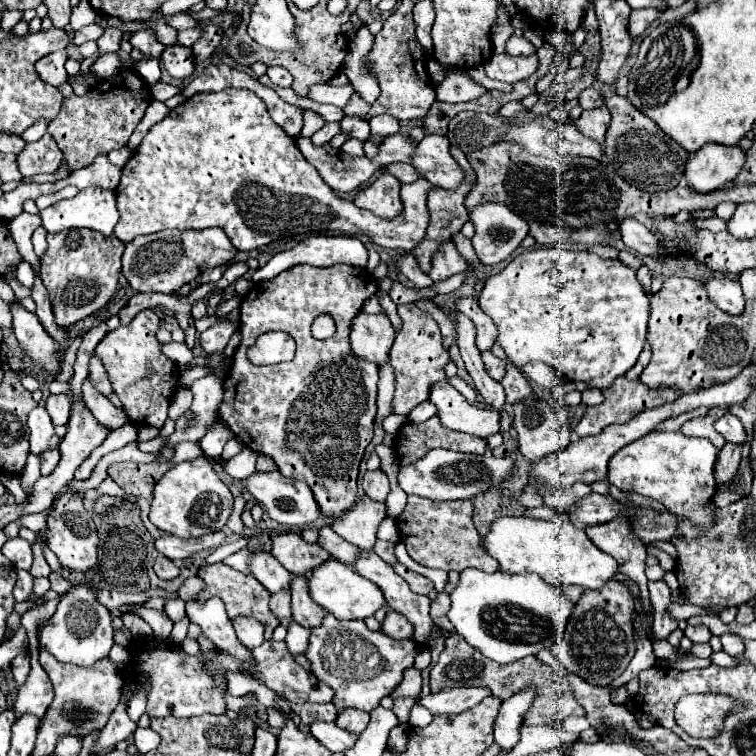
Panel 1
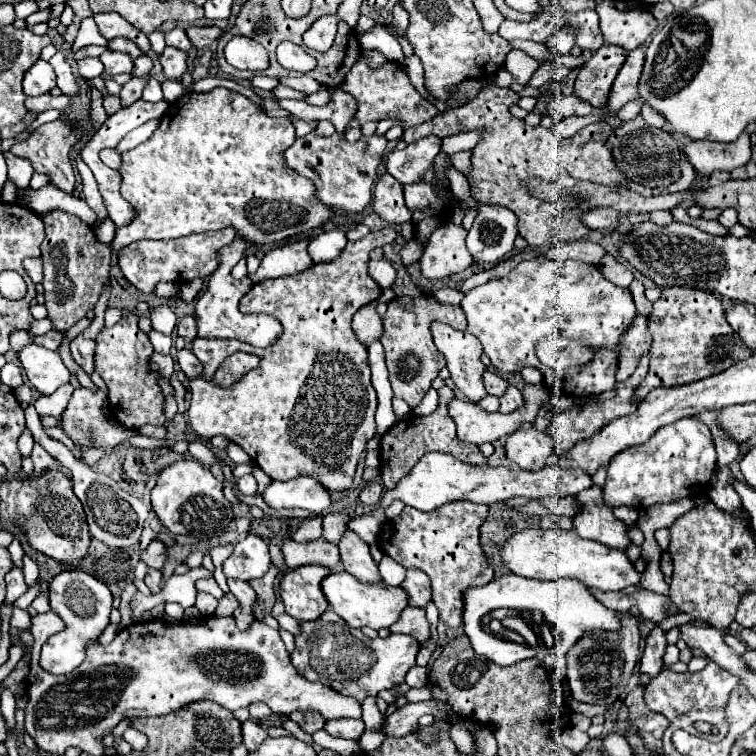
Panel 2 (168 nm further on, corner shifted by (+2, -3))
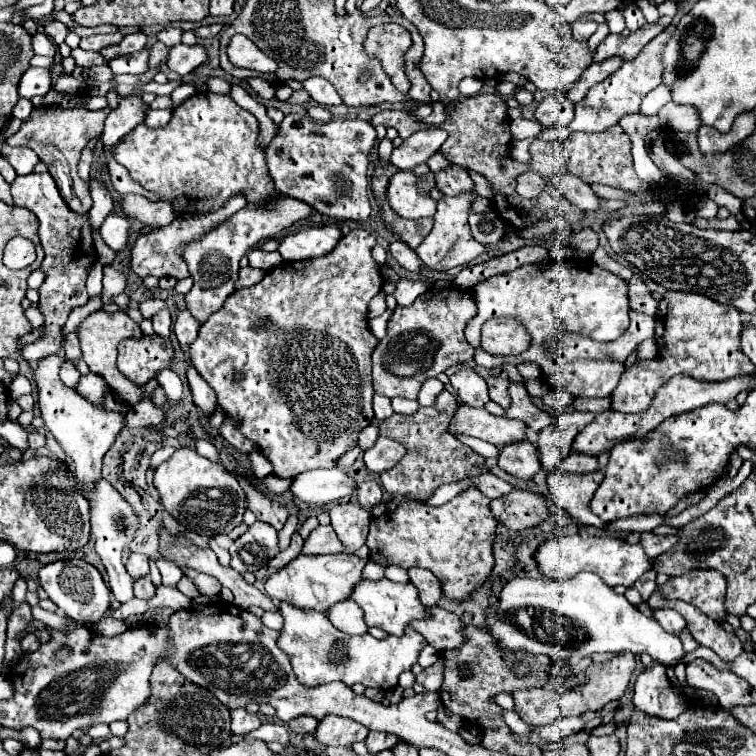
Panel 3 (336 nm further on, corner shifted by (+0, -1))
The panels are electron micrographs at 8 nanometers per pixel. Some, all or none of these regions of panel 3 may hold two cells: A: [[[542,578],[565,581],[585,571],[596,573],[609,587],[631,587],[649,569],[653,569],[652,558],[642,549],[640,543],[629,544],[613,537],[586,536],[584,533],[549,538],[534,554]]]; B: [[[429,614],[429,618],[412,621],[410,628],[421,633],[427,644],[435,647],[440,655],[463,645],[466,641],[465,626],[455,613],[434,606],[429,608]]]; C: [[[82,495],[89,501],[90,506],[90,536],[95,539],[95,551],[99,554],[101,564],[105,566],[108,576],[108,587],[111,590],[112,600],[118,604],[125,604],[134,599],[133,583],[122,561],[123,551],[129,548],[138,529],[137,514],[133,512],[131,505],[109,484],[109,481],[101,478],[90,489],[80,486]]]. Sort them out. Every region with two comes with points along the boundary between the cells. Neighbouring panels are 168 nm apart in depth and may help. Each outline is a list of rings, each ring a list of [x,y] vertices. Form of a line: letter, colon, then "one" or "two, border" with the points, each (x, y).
A: one
B: one
C: one

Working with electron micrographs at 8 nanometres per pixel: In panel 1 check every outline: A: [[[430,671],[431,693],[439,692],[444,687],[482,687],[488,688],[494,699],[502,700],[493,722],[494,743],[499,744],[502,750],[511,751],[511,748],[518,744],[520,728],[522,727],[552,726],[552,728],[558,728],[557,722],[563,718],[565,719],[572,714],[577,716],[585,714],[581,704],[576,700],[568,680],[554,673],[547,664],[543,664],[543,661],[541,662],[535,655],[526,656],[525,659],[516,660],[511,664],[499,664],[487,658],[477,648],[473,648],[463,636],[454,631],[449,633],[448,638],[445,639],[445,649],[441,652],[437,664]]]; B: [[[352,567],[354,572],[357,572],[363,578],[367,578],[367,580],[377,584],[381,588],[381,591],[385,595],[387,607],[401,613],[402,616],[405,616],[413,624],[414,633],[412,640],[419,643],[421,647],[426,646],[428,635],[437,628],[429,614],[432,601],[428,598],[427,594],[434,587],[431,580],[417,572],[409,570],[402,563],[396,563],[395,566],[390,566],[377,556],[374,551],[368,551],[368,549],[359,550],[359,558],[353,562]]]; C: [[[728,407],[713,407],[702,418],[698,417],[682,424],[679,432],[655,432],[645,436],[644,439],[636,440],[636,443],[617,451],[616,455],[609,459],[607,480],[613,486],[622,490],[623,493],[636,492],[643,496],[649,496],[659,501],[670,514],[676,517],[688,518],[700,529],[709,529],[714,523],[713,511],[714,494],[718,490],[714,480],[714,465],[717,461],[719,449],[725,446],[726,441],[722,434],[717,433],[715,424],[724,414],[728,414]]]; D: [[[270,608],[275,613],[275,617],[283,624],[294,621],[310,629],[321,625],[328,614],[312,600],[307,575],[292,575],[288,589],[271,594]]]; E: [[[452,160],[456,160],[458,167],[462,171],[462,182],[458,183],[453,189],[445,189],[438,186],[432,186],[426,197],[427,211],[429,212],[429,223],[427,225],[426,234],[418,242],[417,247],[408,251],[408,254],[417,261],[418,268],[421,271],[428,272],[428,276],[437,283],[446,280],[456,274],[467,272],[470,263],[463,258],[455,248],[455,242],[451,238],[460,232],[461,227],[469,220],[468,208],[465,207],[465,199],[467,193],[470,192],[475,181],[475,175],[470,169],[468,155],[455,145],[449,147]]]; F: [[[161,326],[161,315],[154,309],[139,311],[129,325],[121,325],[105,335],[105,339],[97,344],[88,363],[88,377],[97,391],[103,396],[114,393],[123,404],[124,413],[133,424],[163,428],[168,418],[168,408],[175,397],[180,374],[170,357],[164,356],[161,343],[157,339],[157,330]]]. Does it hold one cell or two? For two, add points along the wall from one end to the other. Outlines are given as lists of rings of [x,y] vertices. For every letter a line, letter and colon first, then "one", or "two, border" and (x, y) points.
A: two, border (502, 701), (525, 688), (530, 688), (533, 691), (533, 700), (522, 716), (522, 726)
B: two, border (393, 566), (394, 571), (412, 591), (417, 594), (426, 595)
C: two, border (679, 431), (686, 435), (706, 437), (718, 449)
D: two, border (288, 589), (289, 605), (292, 620)
E: two, border (450, 239), (446, 239), (432, 253), (428, 272)
F: two, border (95, 352), (102, 362), (113, 392)

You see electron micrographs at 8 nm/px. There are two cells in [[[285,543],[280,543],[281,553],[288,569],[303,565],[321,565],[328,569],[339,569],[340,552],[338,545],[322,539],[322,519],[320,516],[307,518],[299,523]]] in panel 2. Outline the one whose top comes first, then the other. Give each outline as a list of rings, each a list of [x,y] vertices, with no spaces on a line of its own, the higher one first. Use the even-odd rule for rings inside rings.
[[[320,516],[307,518],[299,524],[298,529],[295,529],[290,535],[297,543],[310,543],[322,538],[322,519]]]
[[[287,536],[285,543],[280,543],[281,553],[288,569],[297,569],[303,565],[321,565],[328,569],[339,569],[340,552],[338,545],[317,539],[310,543],[297,543],[291,536]]]

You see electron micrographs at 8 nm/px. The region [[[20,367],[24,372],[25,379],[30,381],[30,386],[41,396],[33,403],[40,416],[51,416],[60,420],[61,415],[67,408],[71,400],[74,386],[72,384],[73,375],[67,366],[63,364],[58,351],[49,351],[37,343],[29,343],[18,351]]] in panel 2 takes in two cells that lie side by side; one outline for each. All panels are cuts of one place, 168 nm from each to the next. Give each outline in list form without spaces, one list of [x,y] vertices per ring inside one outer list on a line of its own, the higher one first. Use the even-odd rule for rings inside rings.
[[[31,342],[17,354],[25,379],[41,396],[52,395],[62,385],[72,383],[73,375],[63,364],[58,351],[49,351]]]
[[[72,383],[64,384],[59,389],[56,389],[52,395],[40,396],[33,405],[40,416],[51,416],[60,420],[71,400],[73,390]]]

